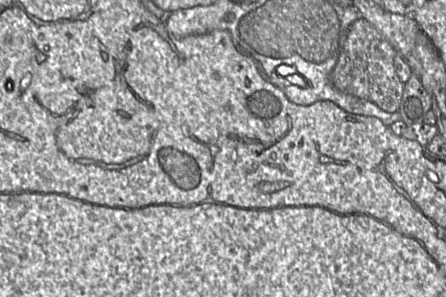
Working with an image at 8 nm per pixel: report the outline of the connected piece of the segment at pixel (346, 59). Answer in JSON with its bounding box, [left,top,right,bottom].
[331,18,404,112]

